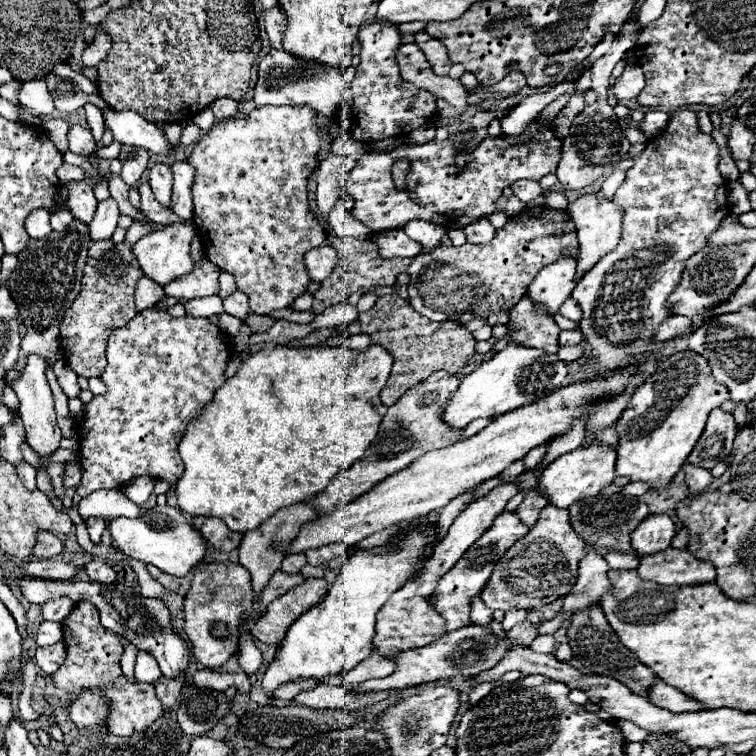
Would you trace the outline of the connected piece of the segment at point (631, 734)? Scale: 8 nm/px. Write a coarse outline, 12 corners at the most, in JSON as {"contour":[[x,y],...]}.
{"contour":[[619,720],[625,740],[643,742],[647,732],[637,724]]}

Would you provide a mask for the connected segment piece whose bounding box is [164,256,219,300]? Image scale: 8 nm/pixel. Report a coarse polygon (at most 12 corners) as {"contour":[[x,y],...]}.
{"contour":[[206,256],[164,287],[186,300],[217,295],[219,268]]}

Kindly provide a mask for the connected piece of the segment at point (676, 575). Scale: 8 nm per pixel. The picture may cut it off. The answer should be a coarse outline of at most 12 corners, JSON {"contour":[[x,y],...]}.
{"contour":[[687,550],[643,556],[643,580],[665,586],[715,580],[715,566]]}

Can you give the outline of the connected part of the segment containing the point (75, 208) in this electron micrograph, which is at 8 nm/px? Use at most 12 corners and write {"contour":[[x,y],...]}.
{"contour":[[85,180],[67,184],[71,214],[89,224],[97,200]]}

